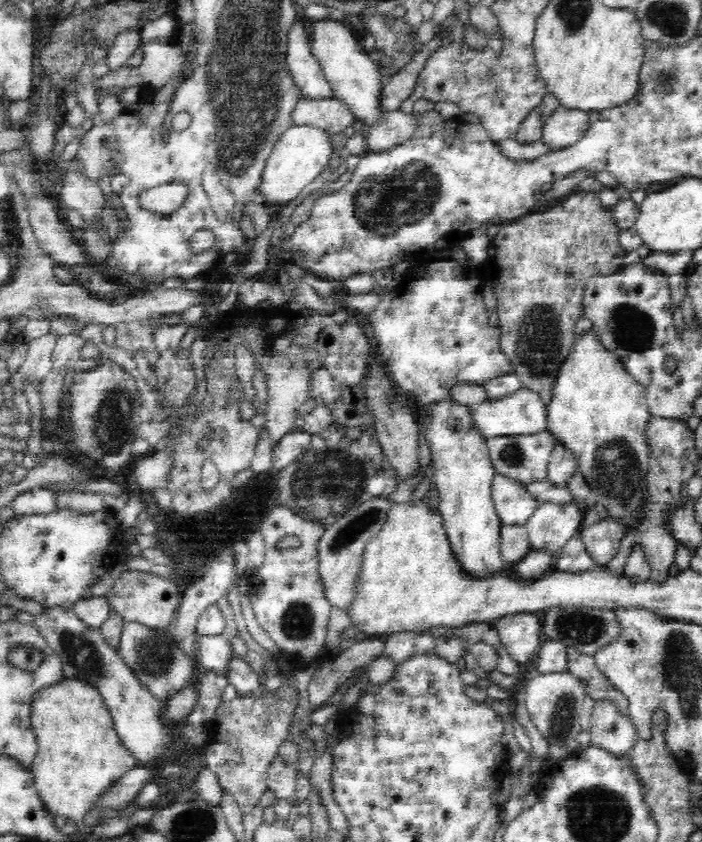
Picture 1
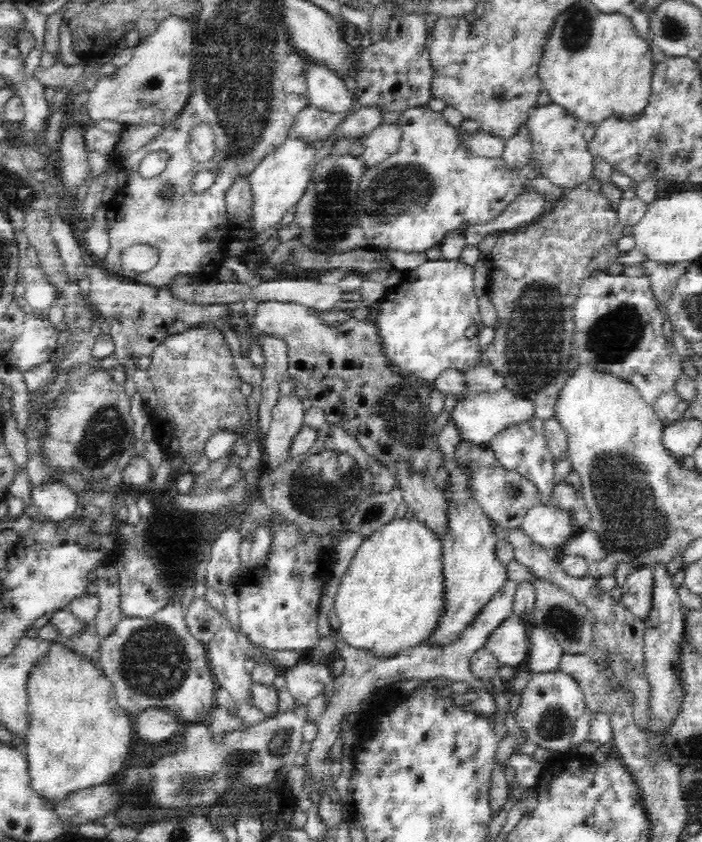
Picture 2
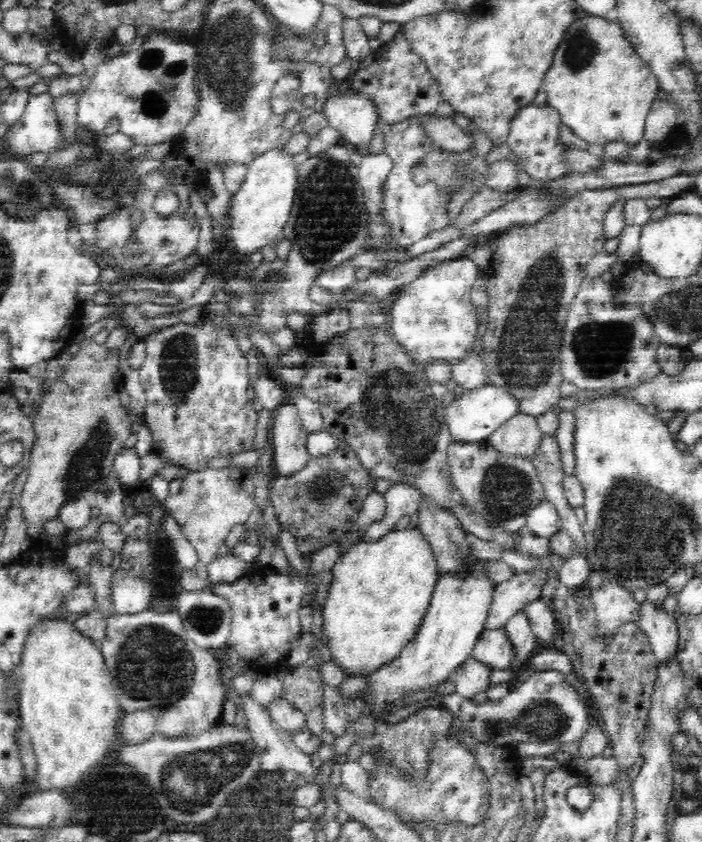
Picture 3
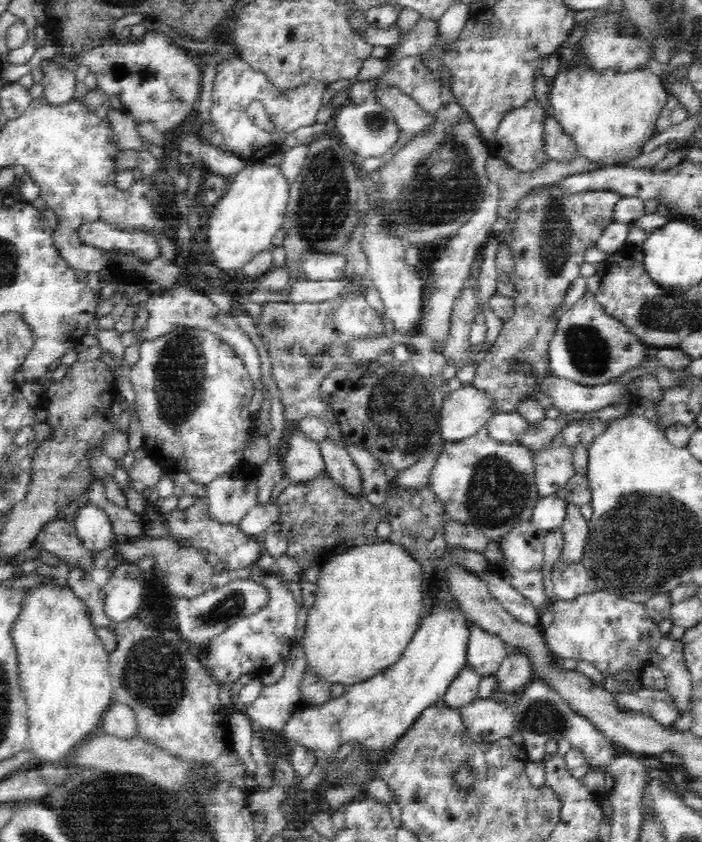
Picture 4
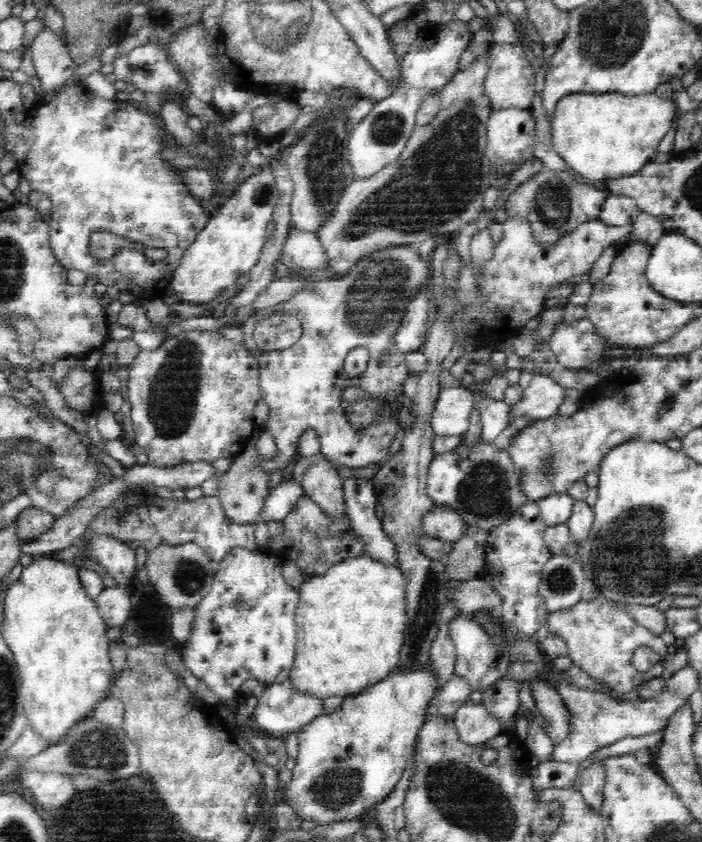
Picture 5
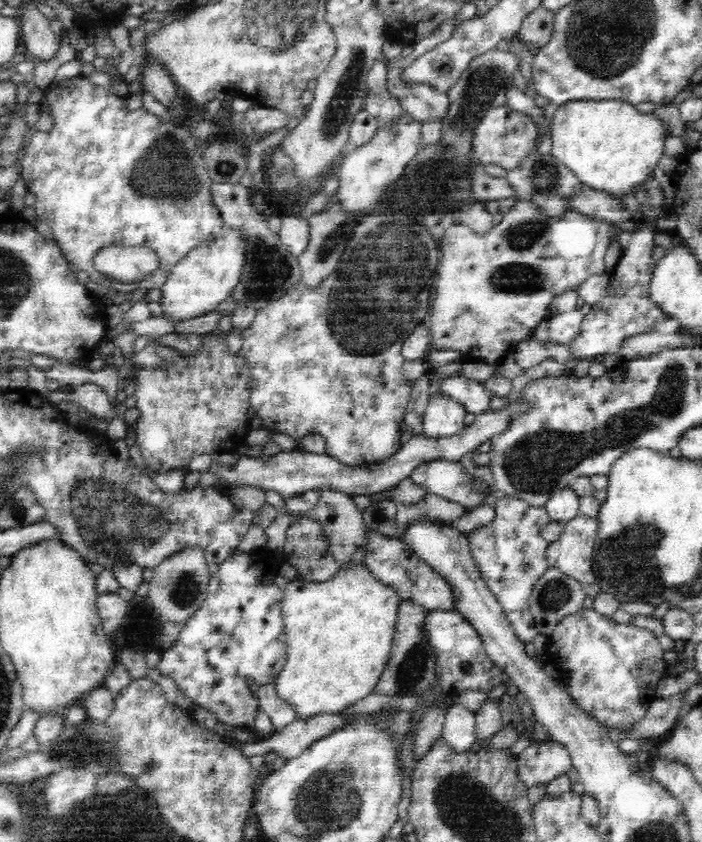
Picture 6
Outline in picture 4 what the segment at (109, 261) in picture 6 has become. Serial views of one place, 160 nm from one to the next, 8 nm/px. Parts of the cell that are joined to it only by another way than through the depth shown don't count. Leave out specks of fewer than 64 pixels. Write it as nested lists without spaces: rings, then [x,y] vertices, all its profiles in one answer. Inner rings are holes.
[[[92,221],[80,224],[76,236],[82,244],[92,245],[102,251],[130,254],[142,262],[160,255],[160,247],[150,230],[130,230],[104,221]]]

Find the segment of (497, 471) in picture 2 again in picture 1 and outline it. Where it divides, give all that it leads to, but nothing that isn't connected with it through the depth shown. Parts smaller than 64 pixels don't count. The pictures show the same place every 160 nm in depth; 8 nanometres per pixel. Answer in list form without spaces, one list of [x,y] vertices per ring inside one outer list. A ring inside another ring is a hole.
[[[498,473],[493,478],[495,510],[503,524],[525,525],[541,502],[534,499],[520,484]]]

